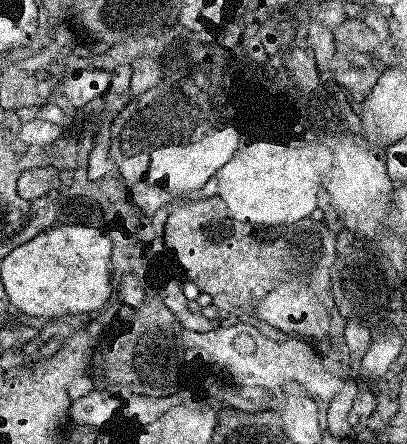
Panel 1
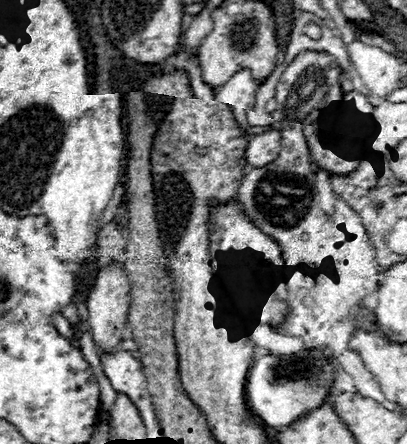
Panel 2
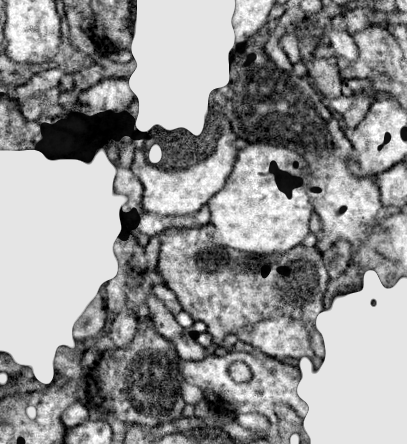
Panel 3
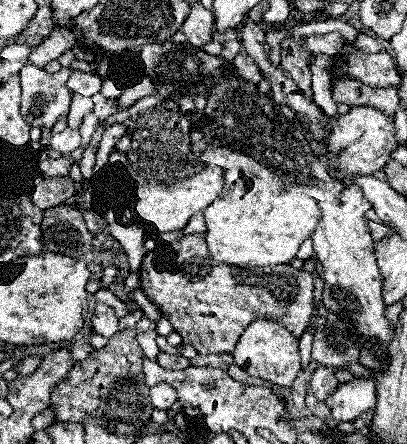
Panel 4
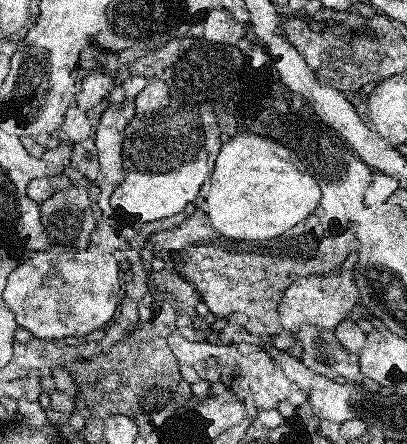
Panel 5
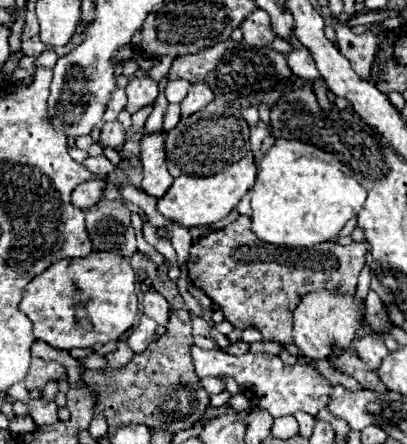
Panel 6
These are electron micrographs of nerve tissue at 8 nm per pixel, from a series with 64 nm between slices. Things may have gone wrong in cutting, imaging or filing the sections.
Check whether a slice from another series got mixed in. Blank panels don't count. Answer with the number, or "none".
2

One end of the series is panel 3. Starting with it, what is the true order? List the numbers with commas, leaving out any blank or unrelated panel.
3, 1, 4, 6, 5

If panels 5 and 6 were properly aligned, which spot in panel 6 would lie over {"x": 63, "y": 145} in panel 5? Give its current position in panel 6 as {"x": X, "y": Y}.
{"x": 108, "y": 151}

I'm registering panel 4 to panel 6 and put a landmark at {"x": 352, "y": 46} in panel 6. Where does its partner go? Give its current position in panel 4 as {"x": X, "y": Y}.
{"x": 295, "y": 57}

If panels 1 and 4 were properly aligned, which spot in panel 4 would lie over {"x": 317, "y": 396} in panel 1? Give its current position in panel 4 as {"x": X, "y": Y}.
{"x": 280, "y": 443}

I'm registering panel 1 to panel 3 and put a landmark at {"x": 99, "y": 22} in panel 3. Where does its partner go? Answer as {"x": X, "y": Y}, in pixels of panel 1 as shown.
{"x": 76, "y": 11}

